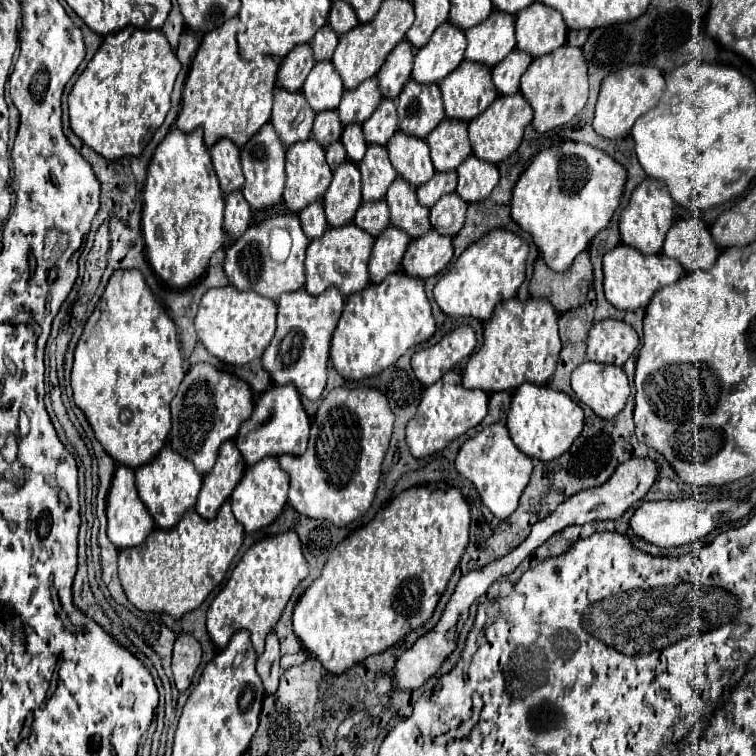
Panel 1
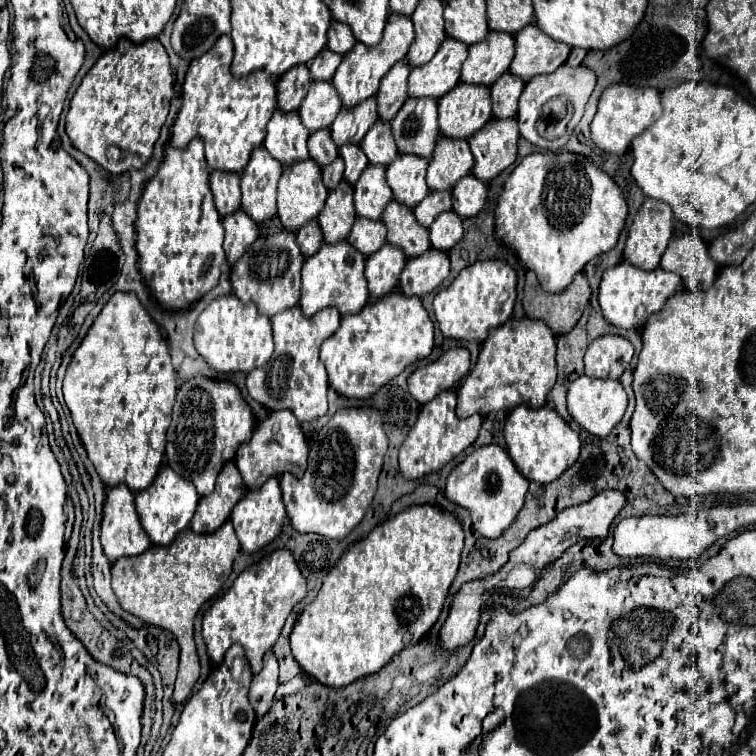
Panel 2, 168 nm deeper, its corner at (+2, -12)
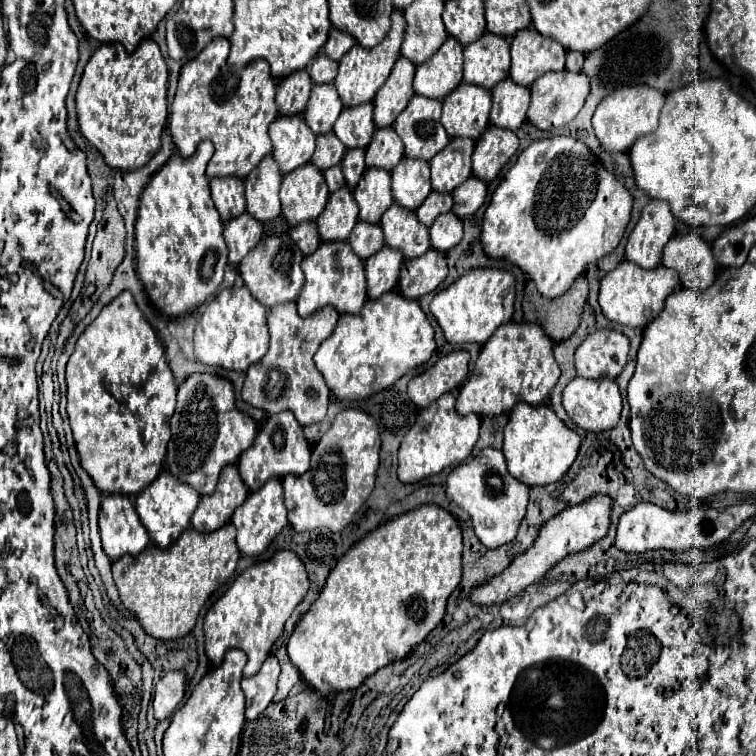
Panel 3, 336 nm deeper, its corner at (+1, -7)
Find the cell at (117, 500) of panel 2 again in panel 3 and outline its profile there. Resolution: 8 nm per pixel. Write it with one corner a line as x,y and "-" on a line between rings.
108,493
102,497
100,537
102,549
112,561
120,559
122,555
138,555
148,547
148,531
140,523
128,495

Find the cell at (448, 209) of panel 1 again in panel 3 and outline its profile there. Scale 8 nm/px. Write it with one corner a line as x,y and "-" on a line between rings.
444,213
430,227
430,243
438,251
448,251
462,239
462,219
458,215

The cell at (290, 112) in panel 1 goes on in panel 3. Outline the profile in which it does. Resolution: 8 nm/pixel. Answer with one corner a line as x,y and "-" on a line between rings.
278,115
276,121
270,125
270,139
274,145
272,155
280,165
282,173
290,173
296,167
308,163
314,153
314,133
306,127
306,121
302,115

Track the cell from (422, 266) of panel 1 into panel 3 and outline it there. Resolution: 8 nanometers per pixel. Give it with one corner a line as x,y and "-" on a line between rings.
428,249
424,255
416,259
406,259
400,269
400,293
408,299
420,299
422,295
434,291
448,275
446,255

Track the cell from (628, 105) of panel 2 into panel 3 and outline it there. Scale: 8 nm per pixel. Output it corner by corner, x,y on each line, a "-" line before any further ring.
650,85
620,87
620,89
612,91
612,95
608,95
596,107
594,117
592,117
594,133
596,133
600,145
606,151
610,151
610,153
614,153
614,151
628,151
638,137
656,131
658,115
662,111
662,107
664,107
664,93
654,89
654,87
650,87

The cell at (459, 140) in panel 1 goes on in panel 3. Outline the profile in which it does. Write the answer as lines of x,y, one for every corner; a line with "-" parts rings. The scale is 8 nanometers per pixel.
450,139
450,143
430,159
430,181
434,191
452,191
472,175
472,139

